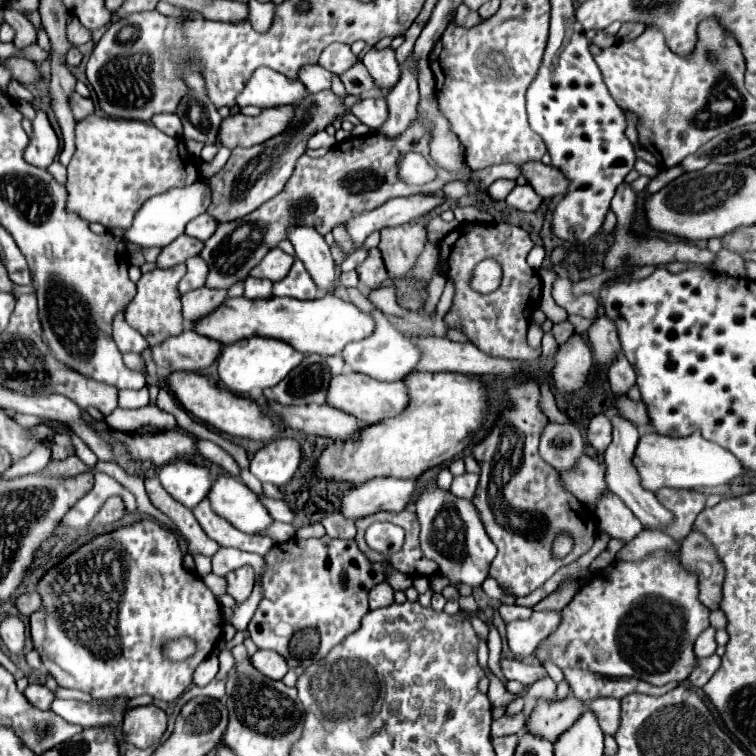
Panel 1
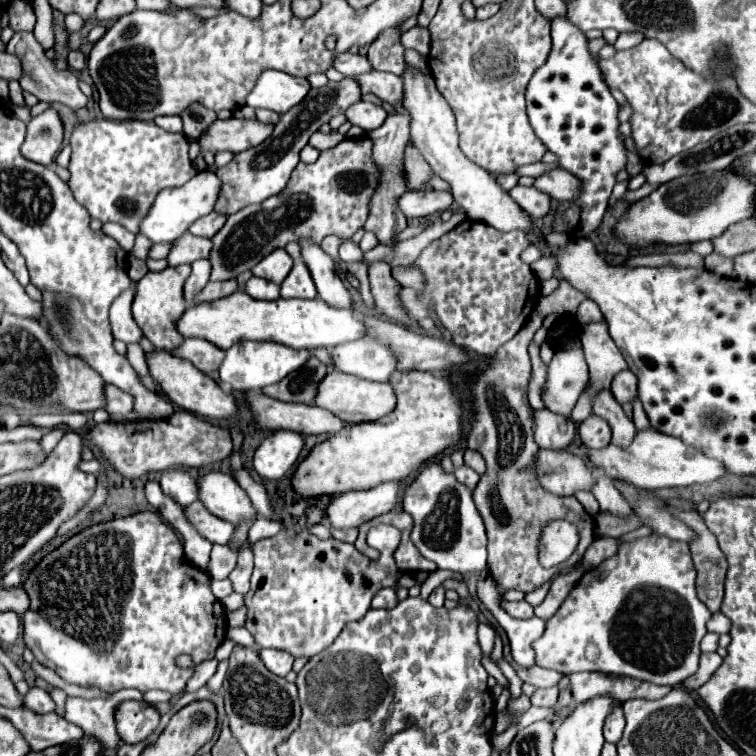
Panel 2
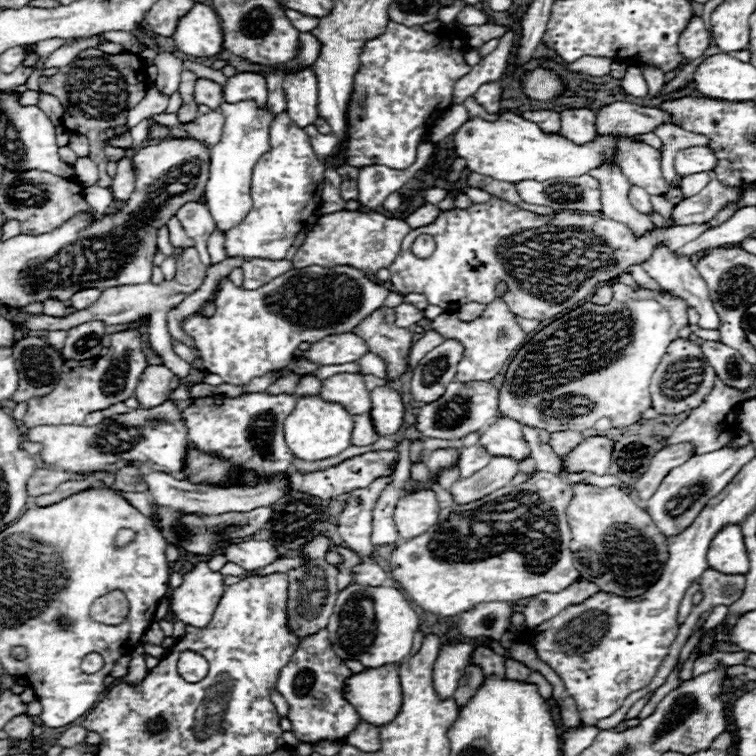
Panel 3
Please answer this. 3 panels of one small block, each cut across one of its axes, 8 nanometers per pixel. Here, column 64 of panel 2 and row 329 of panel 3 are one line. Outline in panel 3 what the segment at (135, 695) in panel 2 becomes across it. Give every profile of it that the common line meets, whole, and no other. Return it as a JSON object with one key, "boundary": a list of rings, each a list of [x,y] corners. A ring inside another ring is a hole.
{"boundary":[[[660,244],[658,248],[654,248],[652,256],[642,264],[642,268],[648,272],[650,278],[654,278],[662,288],[670,290],[672,294],[684,298],[692,308],[696,308],[696,312],[700,314],[700,322],[698,326],[704,330],[718,330],[720,328],[720,316],[714,310],[712,298],[710,298],[710,290],[704,282],[704,278],[700,276],[700,272],[696,270],[696,266],[690,262],[690,256],[676,256],[672,250],[668,250],[664,244]]]}

